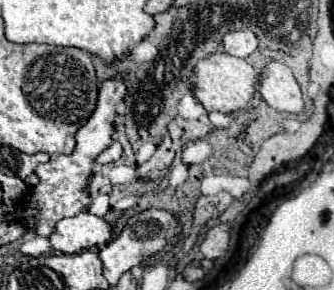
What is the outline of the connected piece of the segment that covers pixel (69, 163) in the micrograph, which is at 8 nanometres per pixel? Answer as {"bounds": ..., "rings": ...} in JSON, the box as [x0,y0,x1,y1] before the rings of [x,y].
{"bounds":[19,78,125,238],"rings":[[[121,78],[117,80],[105,80],[99,88],[99,100],[97,100],[97,108],[91,114],[91,118],[85,122],[83,128],[77,130],[77,146],[73,150],[71,156],[55,156],[51,158],[47,164],[39,164],[35,168],[35,176],[39,178],[37,186],[29,188],[29,192],[25,194],[25,198],[19,202],[19,208],[29,210],[29,208],[37,208],[35,216],[29,218],[21,218],[21,224],[25,224],[27,228],[31,228],[35,234],[49,238],[55,224],[65,218],[65,216],[75,216],[79,212],[85,212],[91,198],[89,198],[89,182],[93,176],[93,168],[95,168],[95,158],[113,142],[113,118],[115,118],[115,108],[117,104],[123,100],[125,96],[125,84]]]}

